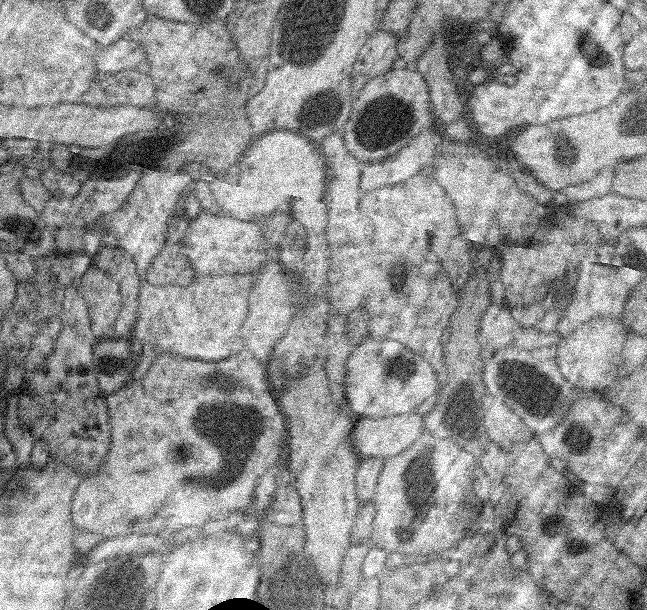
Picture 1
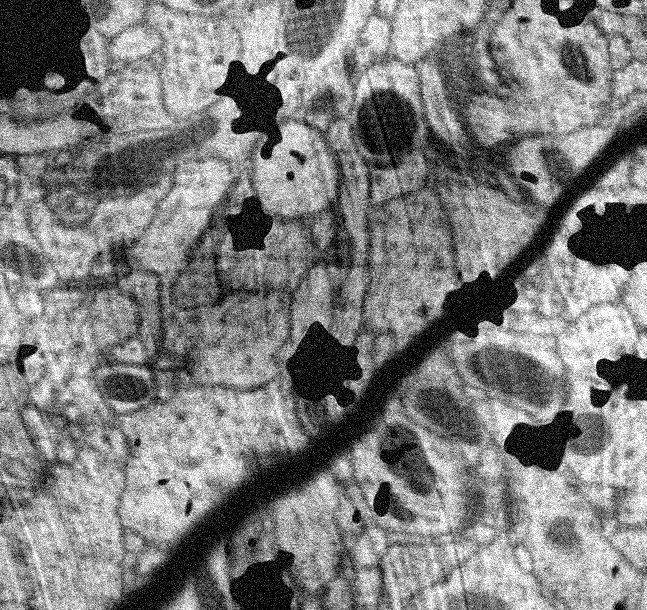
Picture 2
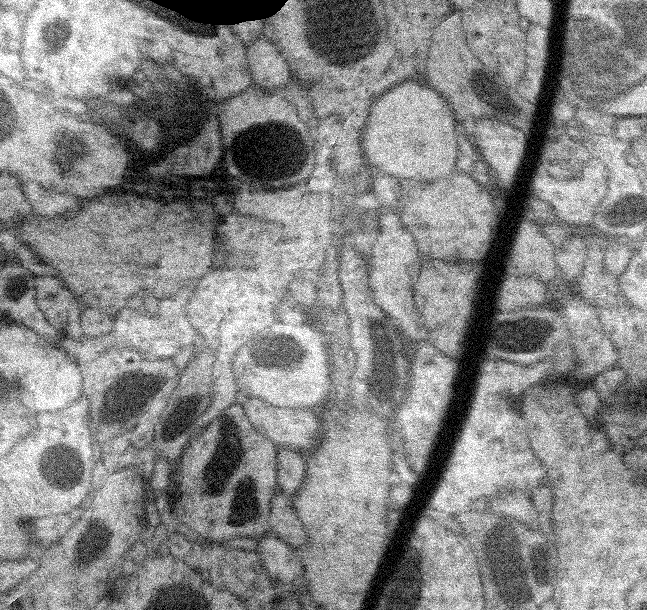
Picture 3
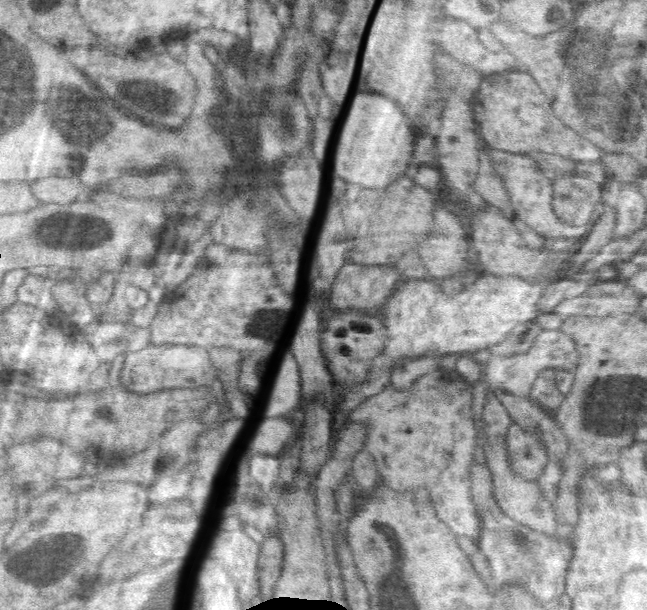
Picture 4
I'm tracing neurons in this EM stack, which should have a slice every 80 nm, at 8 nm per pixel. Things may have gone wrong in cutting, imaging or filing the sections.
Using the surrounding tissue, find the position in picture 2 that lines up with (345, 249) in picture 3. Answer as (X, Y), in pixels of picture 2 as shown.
(357, 282)

